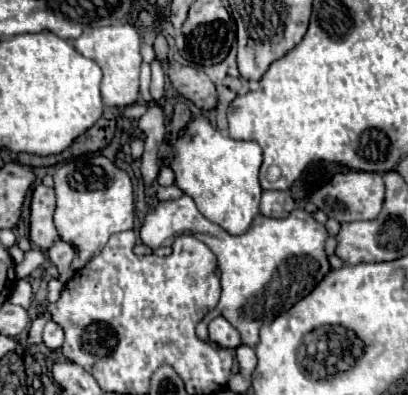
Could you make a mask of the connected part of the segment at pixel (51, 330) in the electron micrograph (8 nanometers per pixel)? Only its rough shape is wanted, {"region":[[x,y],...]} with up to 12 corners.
{"region":[[54,321],[44,325],[42,337],[48,349],[60,349],[64,331]]}

